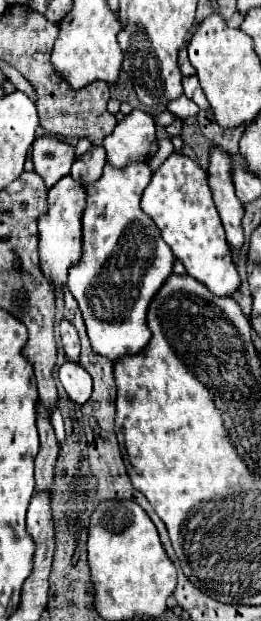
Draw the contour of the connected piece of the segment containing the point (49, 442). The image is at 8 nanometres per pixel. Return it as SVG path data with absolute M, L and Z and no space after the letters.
M36 407L38 417L38 433L40 433L40 451L36 455L36 491L50 491L52 489L52 479L54 479L54 465L58 457L58 441L50 423L50 417L46 415L44 407Z

